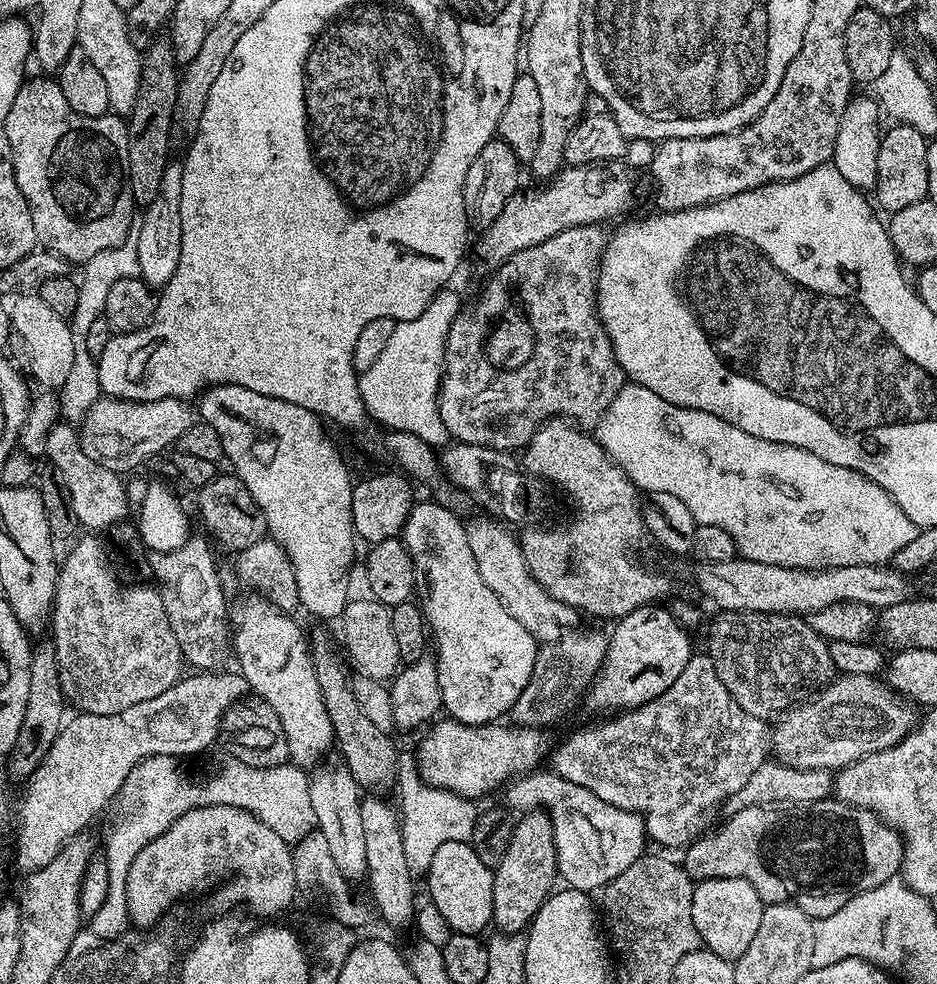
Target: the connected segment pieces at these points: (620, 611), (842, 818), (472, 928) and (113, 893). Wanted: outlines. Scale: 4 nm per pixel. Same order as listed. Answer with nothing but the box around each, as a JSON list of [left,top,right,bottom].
[[518,418,672,622],[683,798,904,920],[426,841,494,936],[89,756,317,940]]

